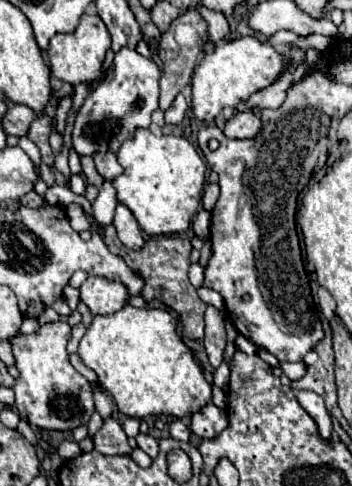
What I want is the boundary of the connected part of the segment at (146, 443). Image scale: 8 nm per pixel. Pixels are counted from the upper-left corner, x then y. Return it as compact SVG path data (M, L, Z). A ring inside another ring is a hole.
M138 434L136 436L136 442L138 442L138 448L142 448L150 458L156 458L158 456L158 442L152 436Z

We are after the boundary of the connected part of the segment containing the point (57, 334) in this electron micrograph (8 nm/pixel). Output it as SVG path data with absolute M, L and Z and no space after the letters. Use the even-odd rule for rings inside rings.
M62 320L42 324L34 334L18 334L12 338L12 352L16 368L20 372L14 392L16 410L20 418L46 430L74 430L80 424L88 424L94 412L94 400L90 382L72 368L66 352L70 338L70 326Z

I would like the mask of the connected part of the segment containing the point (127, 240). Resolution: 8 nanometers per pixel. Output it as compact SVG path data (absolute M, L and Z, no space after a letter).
M118 202L112 224L114 224L114 228L116 228L116 232L118 232L118 238L122 240L124 246L128 246L128 248L132 248L132 250L140 250L140 248L142 248L142 244L144 244L142 230L140 230L134 214L130 212L130 208L126 208L124 204Z

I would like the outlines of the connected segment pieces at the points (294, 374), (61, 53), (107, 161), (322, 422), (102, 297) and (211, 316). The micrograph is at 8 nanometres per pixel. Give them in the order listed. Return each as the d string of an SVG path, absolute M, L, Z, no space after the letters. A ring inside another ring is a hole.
M298 360L298 362L281 362L280 364L283 374L286 374L290 380L300 380L306 372L306 364L302 360Z
M82 14L78 28L72 34L58 34L48 46L48 64L52 76L76 86L82 82L92 82L102 76L102 62L110 48L110 34L96 14Z
M110 152L104 154L104 156L98 156L98 154L96 154L94 164L96 164L98 174L100 174L104 180L110 180L110 182L112 182L116 176L120 176L120 172L122 172L122 168L120 168L116 156L110 154Z
M308 390L298 392L296 400L314 418L314 422L318 424L318 430L320 430L322 438L330 440L332 438L332 420L330 420L330 414L328 414L326 406L324 406L324 400L316 392L308 392Z
M88 276L88 280L80 286L80 300L90 308L92 316L106 316L126 304L128 290L118 282L100 276Z
M208 305L204 322L206 322L206 334L204 334L206 353L212 368L218 368L222 364L222 352L226 346L224 320L220 318L220 312L214 306Z

